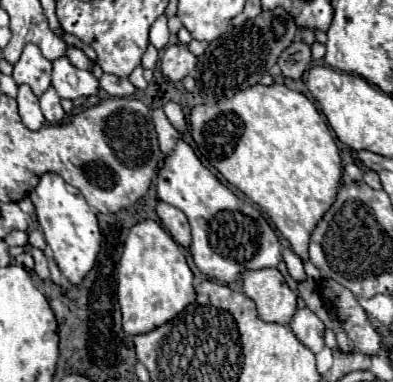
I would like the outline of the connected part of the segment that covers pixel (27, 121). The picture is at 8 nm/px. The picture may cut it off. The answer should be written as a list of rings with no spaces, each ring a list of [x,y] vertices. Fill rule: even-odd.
[[[20,85],[18,87],[16,101],[18,101],[18,109],[20,109],[22,123],[28,129],[36,131],[36,129],[40,129],[46,123],[46,119],[42,115],[42,109],[40,109],[40,103],[38,103],[38,97],[32,93],[32,89],[28,85]]]

